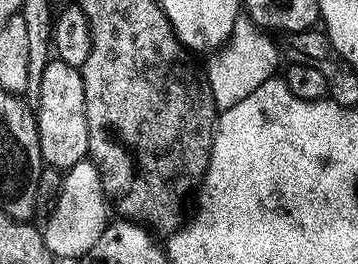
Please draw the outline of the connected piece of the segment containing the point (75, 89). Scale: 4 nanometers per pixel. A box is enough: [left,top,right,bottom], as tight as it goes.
[36,58,90,170]

